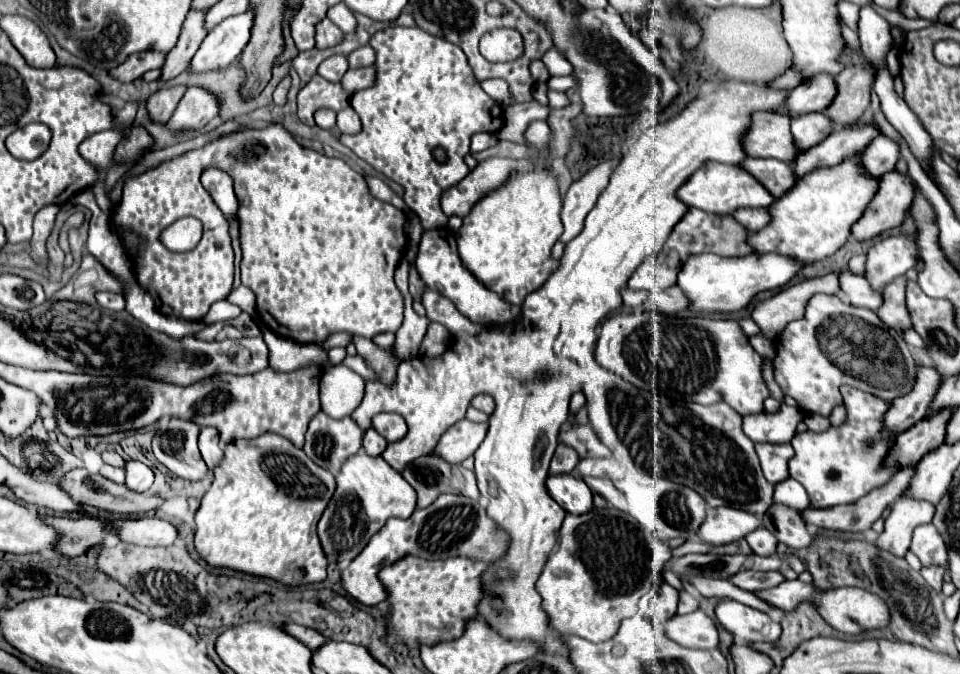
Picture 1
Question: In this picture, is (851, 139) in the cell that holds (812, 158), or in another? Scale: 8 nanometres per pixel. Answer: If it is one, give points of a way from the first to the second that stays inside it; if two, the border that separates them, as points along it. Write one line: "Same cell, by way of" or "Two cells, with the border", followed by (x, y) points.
Same cell, by way of (846, 136)

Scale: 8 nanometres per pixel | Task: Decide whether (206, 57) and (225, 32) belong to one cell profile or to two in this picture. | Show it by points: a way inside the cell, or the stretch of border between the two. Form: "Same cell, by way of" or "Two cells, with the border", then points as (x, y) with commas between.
Same cell, by way of (209, 47)

